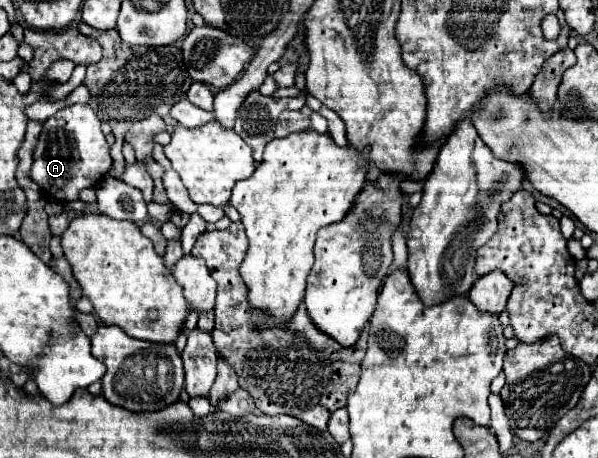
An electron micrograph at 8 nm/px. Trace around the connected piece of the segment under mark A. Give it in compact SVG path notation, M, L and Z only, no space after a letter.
M81 103L57 111L43 123L33 159L35 161L31 167L31 179L37 181L49 197L61 203L77 201L79 193L87 187L95 187L113 165L99 117L89 105Z

